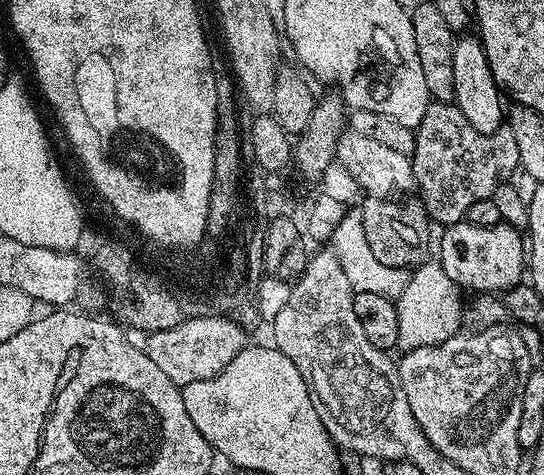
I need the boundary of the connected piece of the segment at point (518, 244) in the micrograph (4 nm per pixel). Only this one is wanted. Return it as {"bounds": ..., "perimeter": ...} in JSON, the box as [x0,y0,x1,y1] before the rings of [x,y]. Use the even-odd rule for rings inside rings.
{"bounds":[436,223,528,295],"perimeter":[[[469,223],[448,225],[441,230],[442,242],[437,242],[436,257],[459,289],[475,289],[478,295],[498,295],[523,284],[528,269],[528,245],[523,234],[511,225],[476,227]]]}

